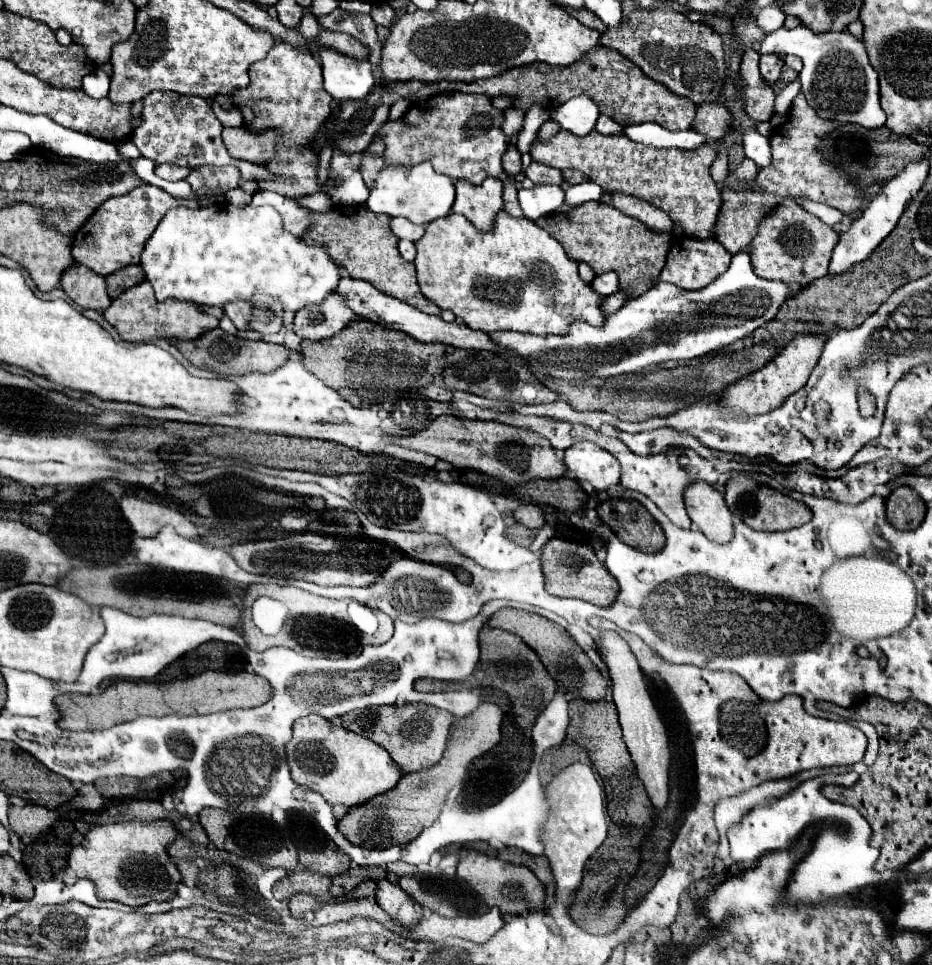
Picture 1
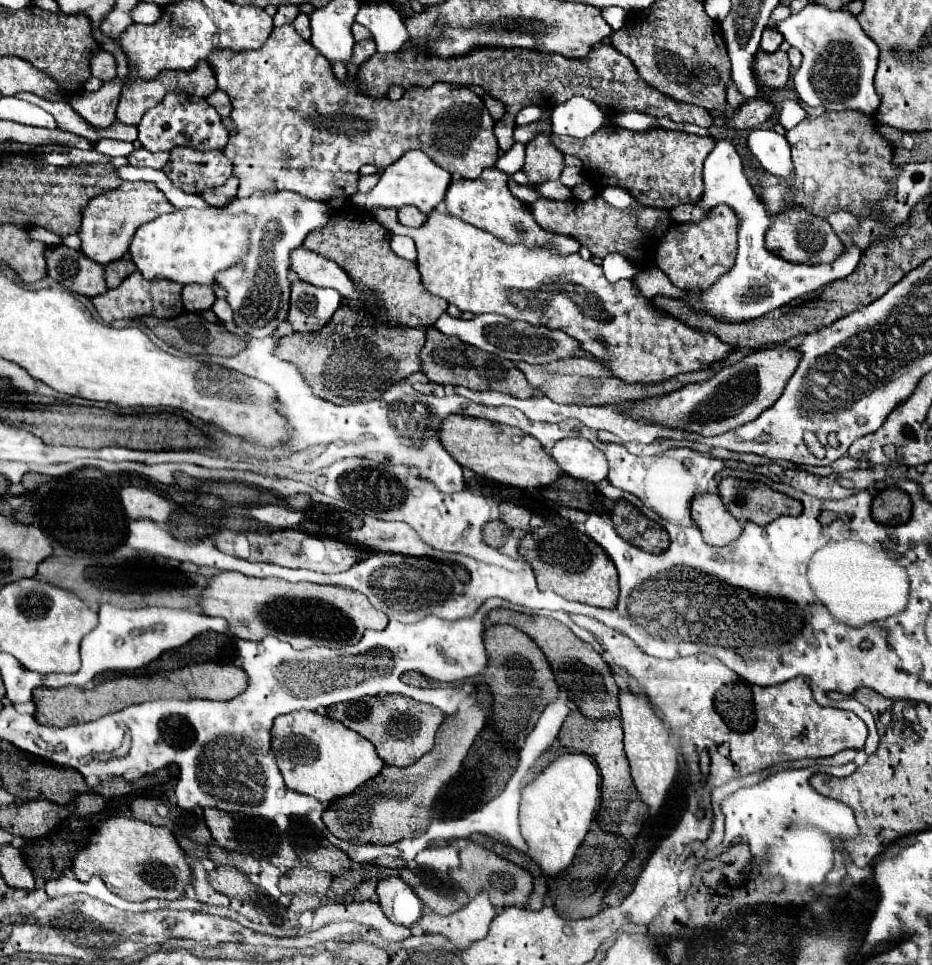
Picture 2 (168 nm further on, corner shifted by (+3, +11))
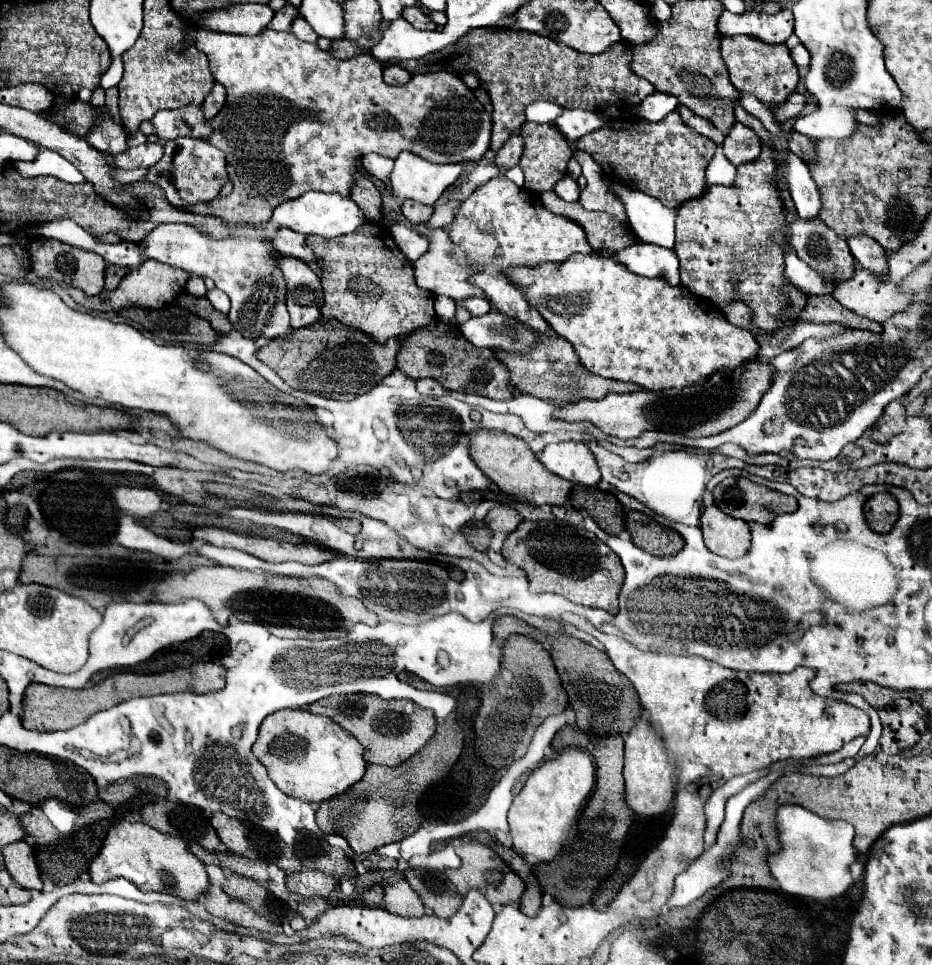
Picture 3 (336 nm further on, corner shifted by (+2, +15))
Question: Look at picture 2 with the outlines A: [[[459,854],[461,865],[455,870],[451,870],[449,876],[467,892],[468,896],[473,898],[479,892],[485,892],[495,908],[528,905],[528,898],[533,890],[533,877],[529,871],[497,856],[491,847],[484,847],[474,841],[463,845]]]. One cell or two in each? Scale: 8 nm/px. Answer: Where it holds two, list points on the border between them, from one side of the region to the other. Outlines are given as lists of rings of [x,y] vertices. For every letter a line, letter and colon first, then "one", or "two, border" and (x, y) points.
A: one

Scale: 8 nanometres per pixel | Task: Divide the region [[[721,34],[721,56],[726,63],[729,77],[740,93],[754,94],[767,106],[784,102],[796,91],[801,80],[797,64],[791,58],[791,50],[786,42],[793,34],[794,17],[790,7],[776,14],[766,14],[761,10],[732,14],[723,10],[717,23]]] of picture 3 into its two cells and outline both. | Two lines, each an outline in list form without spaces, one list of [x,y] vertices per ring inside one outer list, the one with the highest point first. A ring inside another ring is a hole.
[[[790,7],[776,14],[766,14],[761,10],[732,14],[723,10],[717,23],[721,36],[749,35],[766,44],[782,44],[793,34],[794,17]]]
[[[749,35],[721,37],[721,56],[726,63],[729,77],[740,93],[754,94],[767,106],[784,102],[796,91],[801,80],[791,50],[782,44],[766,44]]]

